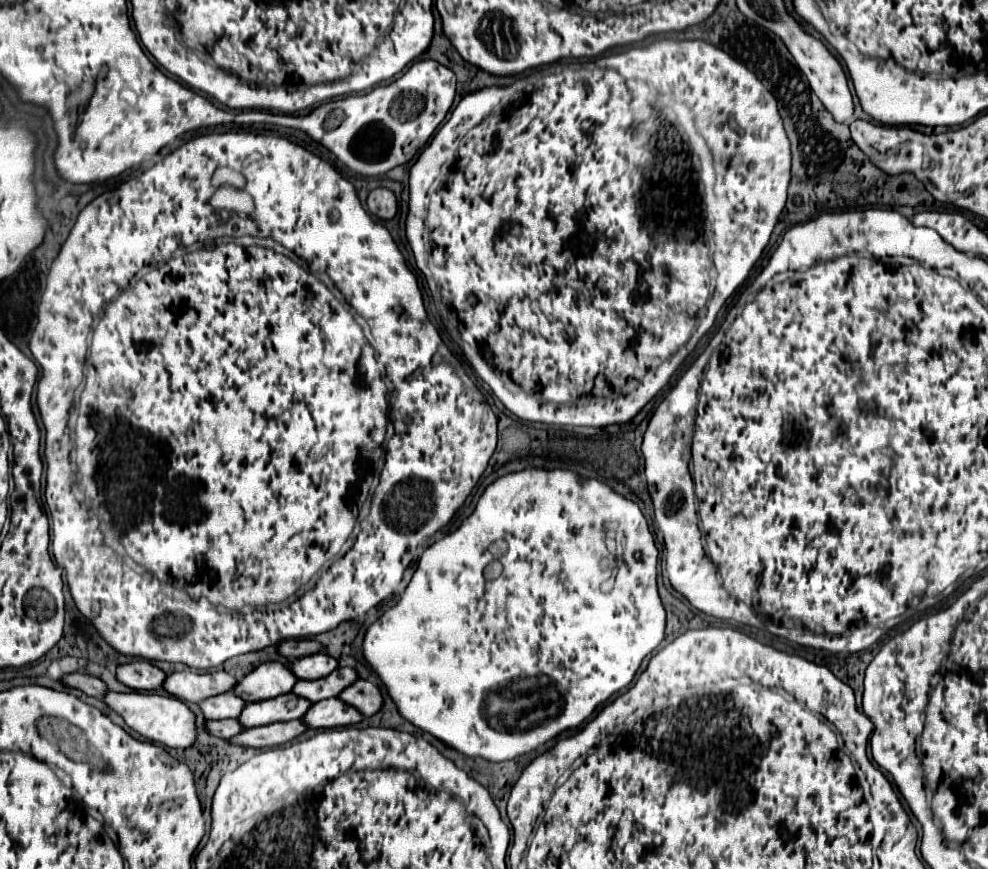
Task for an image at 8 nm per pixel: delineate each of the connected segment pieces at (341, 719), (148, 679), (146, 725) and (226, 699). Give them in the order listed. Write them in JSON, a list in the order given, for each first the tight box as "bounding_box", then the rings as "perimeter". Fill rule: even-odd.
[{"bounding_box":[303,698,363,728],"perimeter":[[[329,698],[313,704],[309,708],[309,714],[305,714],[303,722],[311,728],[339,728],[359,724],[361,718],[363,716],[353,706],[341,702],[339,698]]]},{"bounding_box":[115,660,167,690],"perimeter":[[[133,660],[127,664],[119,664],[115,676],[121,684],[133,690],[157,690],[167,674],[145,660]]]},{"bounding_box":[101,692,195,748],"perimeter":[[[109,692],[103,694],[101,700],[119,716],[123,716],[131,730],[139,732],[151,742],[159,742],[169,748],[187,748],[195,742],[195,714],[177,698],[159,692]]]},{"bounding_box":[199,692,245,720],"perimeter":[[[225,692],[225,694],[217,694],[213,698],[207,698],[205,702],[199,704],[203,716],[207,720],[221,720],[221,718],[237,718],[243,710],[245,702],[231,694],[231,692]]]}]

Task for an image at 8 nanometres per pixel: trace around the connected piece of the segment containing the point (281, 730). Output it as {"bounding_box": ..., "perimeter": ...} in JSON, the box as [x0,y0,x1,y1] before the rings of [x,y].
{"bounding_box":[229,720,307,748],"perimeter":[[[301,720],[273,722],[269,726],[245,728],[241,730],[241,734],[237,734],[237,738],[229,738],[229,742],[239,746],[251,746],[251,748],[273,748],[297,738],[305,730],[307,726]]]}

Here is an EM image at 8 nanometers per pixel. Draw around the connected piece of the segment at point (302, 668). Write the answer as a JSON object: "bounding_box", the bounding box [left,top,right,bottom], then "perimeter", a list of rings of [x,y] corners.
{"bounding_box":[289,652,337,680],"perimeter":[[[317,652],[305,658],[295,658],[289,662],[289,668],[299,680],[319,680],[331,674],[337,668],[337,660],[327,652]]]}

